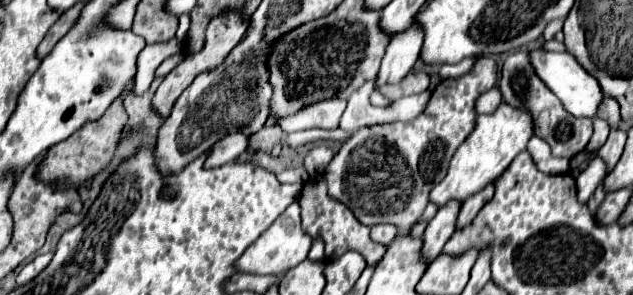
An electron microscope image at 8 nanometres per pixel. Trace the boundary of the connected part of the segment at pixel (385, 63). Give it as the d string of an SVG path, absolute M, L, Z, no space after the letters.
M411 25L405 33L391 39L387 45L387 53L381 61L381 69L375 79L375 87L399 83L417 63L421 51L421 29Z

